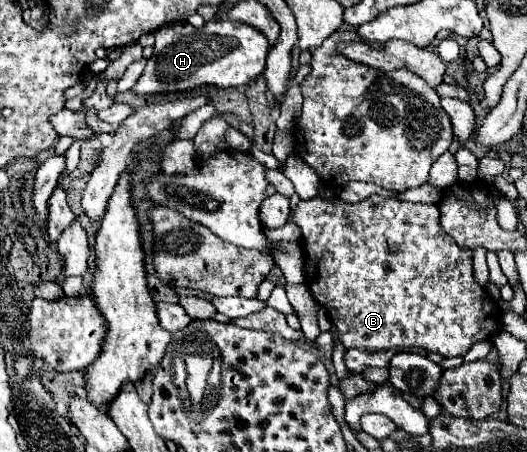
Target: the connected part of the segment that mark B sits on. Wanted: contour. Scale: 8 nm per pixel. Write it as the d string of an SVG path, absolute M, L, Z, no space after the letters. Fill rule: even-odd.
M369 195L357 205L345 205L341 199L335 201L323 201L319 197L309 201L299 201L297 209L291 213L291 221L295 221L301 227L303 235L303 253L305 253L305 285L311 289L315 301L327 309L333 325L339 329L339 339L345 345L345 349L359 349L367 353L379 353L379 351L407 351L407 349L423 349L431 353L439 353L443 357L457 357L465 355L473 343L477 341L489 341L495 333L495 329L501 327L499 321L499 307L493 299L489 299L489 293L479 287L473 279L473 265L471 265L471 251L463 251L457 247L457 243L439 227L439 209L437 205L427 203L409 203L399 199L389 199L381 195Z

